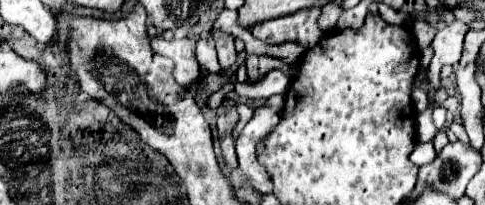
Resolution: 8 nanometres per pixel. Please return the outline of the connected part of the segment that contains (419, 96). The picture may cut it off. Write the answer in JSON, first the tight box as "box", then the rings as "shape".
{"box":[412,87,428,115],"shape":[[[417,87],[413,91],[412,100],[413,100],[413,108],[414,108],[416,115],[423,112],[428,106],[428,96],[419,87]]]}

